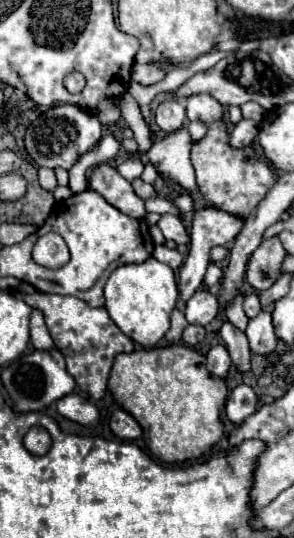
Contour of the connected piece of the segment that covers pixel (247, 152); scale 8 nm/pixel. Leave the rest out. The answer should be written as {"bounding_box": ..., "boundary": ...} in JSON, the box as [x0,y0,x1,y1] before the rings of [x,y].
{"bounding_box":[186,94,276,220],"boundary":[[[196,94],[188,98],[186,114],[188,114],[188,120],[200,120],[208,126],[206,136],[200,142],[192,144],[192,166],[196,170],[196,182],[198,182],[200,194],[204,196],[206,202],[210,202],[216,208],[228,214],[234,214],[242,220],[248,218],[252,208],[276,184],[276,176],[270,164],[264,158],[258,158],[252,146],[234,148],[230,144],[230,132],[224,120],[224,108],[210,94]]]}

